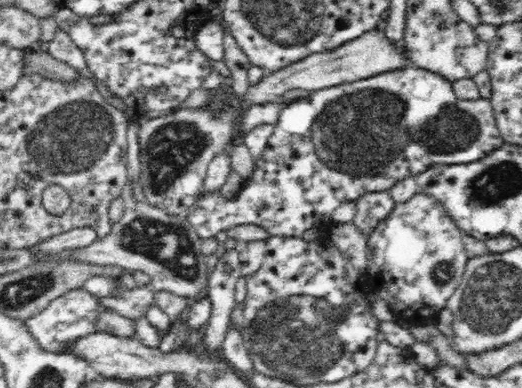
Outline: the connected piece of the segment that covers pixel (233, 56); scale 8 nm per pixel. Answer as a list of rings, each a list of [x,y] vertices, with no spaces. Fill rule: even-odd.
[[[222,26],[222,32],[224,32],[222,61],[225,62],[226,67],[230,70],[230,76],[233,78],[230,86],[235,95],[243,95],[251,88],[247,72],[249,72],[252,62],[236,43],[233,35],[230,35],[227,27]]]

